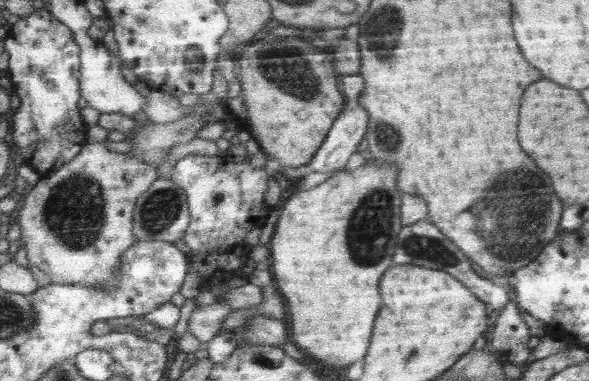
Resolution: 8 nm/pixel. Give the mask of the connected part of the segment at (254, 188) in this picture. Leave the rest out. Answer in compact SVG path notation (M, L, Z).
M193 154L176 162L175 169L170 173L170 178L175 180L186 193L191 219L181 239L190 248L190 270L192 274L196 272L196 276L200 278L201 290L216 290L216 292L224 293L227 289L232 289L227 287L232 278L243 275L248 279L247 271L252 267L249 259L252 246L246 242L246 234L254 228L260 228L260 214L262 214L262 224L266 222L266 216L268 216L268 206L264 202L266 190L268 190L266 170L252 168L248 160L234 160L228 154L219 156Z

